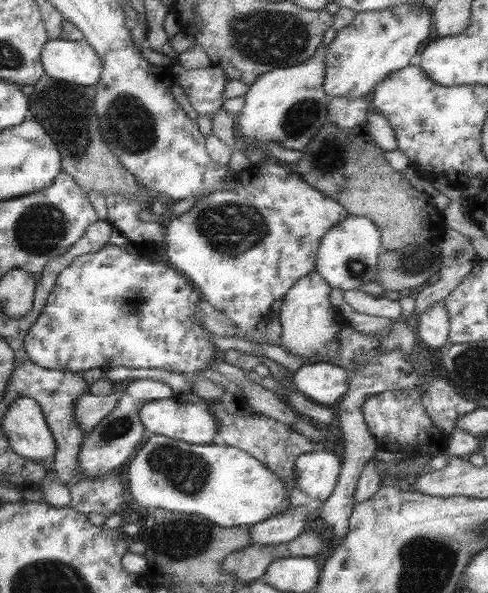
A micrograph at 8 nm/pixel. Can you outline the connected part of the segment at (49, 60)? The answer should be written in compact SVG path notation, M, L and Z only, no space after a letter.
M50 40L40 52L40 66L46 78L78 86L96 86L102 62L84 40Z

